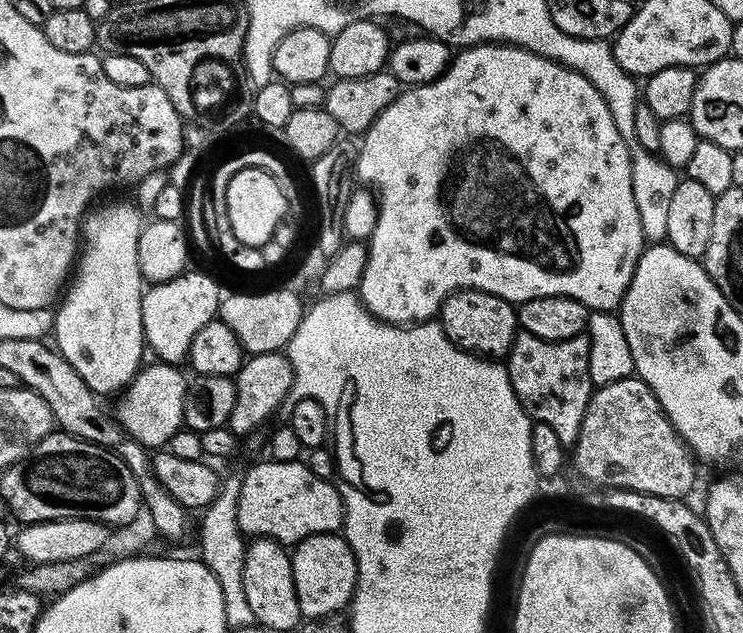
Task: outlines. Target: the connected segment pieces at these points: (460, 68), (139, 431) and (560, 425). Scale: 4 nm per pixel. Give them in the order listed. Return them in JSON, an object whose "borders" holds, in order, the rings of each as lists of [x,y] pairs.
{"borders":[[[[493,42],[491,44],[474,44],[471,48],[461,48],[453,55],[448,69],[434,82],[405,87],[401,91],[399,98],[394,102],[390,102],[390,106],[386,106],[386,110],[382,110],[382,114],[378,114],[378,118],[368,127],[367,132],[363,133],[361,140],[364,141],[360,144],[360,153],[355,153],[354,156],[355,179],[357,181],[360,180],[359,183],[361,185],[367,186],[378,197],[379,212],[377,214],[377,225],[373,230],[372,236],[367,241],[368,261],[366,262],[365,272],[361,276],[361,282],[358,287],[359,298],[371,316],[376,316],[378,319],[383,320],[385,324],[398,324],[401,326],[422,324],[439,317],[440,303],[450,294],[460,291],[461,288],[473,288],[479,292],[494,294],[498,298],[509,300],[513,306],[525,304],[527,300],[533,300],[534,298],[565,296],[566,298],[574,298],[578,302],[582,302],[592,312],[612,312],[619,309],[620,303],[624,301],[626,290],[634,278],[636,264],[640,260],[641,254],[644,253],[646,241],[642,234],[642,222],[638,222],[638,206],[634,206],[634,186],[630,182],[632,153],[630,145],[624,141],[624,136],[618,134],[618,126],[614,126],[616,115],[616,112],[610,111],[606,106],[604,96],[598,94],[598,90],[594,90],[594,86],[590,86],[590,82],[586,82],[586,78],[582,78],[582,74],[578,74],[569,68],[563,68],[560,64],[542,58],[530,50],[518,48],[515,44]]],[[[145,363],[115,401],[114,418],[128,435],[149,450],[163,449],[184,428],[184,403],[188,380],[175,364]]],[[[517,331],[506,357],[506,367],[510,386],[514,386],[514,394],[524,408],[524,413],[528,415],[528,419],[537,424],[551,426],[554,434],[558,434],[558,439],[564,445],[575,445],[582,430],[582,418],[586,414],[586,406],[594,391],[590,378],[590,342],[587,335],[566,338],[562,342],[550,342],[546,338],[538,338],[538,334]]]]}

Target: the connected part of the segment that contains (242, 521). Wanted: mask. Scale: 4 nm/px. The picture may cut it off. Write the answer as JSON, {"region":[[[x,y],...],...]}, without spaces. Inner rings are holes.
{"region":[[[265,459],[265,464],[256,464],[244,473],[242,490],[238,499],[238,526],[243,535],[248,538],[263,538],[277,540],[285,546],[295,546],[308,536],[323,532],[339,533],[344,526],[344,503],[340,497],[340,489],[332,480],[318,478],[309,470],[307,463],[300,460],[278,462]]]}

